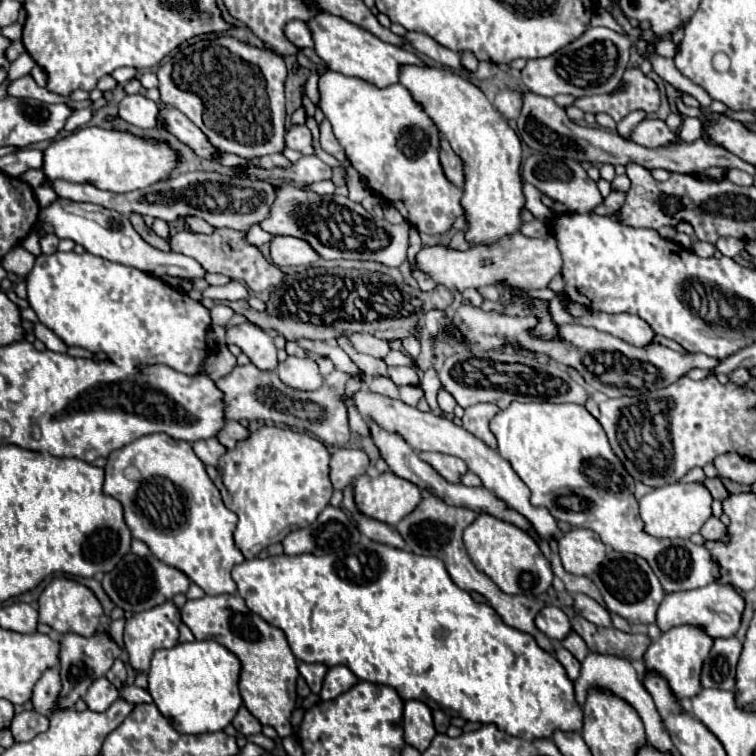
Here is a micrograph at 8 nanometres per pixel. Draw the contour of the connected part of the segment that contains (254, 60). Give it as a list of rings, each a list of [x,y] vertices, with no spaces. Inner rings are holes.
[[[233,36],[205,38],[199,50],[193,56],[179,58],[173,56],[169,62],[159,66],[159,92],[161,102],[179,108],[205,136],[207,140],[221,152],[231,152],[245,158],[259,158],[265,154],[281,152],[285,146],[285,82],[287,82],[287,66],[281,56],[255,48],[247,42],[241,42]]]

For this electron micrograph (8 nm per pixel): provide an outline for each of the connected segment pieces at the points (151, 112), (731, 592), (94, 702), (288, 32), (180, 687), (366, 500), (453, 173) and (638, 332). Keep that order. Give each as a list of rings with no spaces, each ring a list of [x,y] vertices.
[[[125,96],[119,104],[119,116],[133,126],[157,126],[159,108],[153,100],[147,100],[145,96]]]
[[[713,582],[697,590],[687,590],[685,594],[667,594],[657,610],[657,626],[661,632],[667,632],[675,626],[689,624],[701,628],[711,638],[727,638],[739,630],[743,610],[745,610],[745,600],[733,586]]]
[[[97,678],[87,694],[85,694],[85,704],[89,706],[89,710],[95,710],[95,712],[105,712],[115,700],[119,698],[119,692],[117,688],[107,680],[107,678]]]
[[[293,20],[289,22],[289,26],[285,26],[285,36],[299,48],[313,48],[313,36],[311,30],[305,22],[301,20]]]
[[[195,640],[171,650],[157,650],[149,670],[149,694],[157,708],[171,716],[183,734],[203,734],[223,730],[243,704],[239,694],[241,662],[215,640]]]
[[[385,472],[377,478],[361,476],[353,484],[353,496],[357,510],[373,520],[395,526],[403,516],[411,514],[421,500],[421,490],[393,472]]]
[[[441,134],[439,136],[441,140],[441,166],[443,166],[443,172],[447,176],[447,180],[451,184],[455,184],[457,188],[463,186],[463,170],[461,170],[461,158],[457,158],[457,154],[453,154],[447,138]]]
[[[587,312],[579,324],[597,328],[601,332],[609,332],[633,346],[647,346],[653,342],[655,332],[649,324],[633,314],[607,314],[607,312]]]

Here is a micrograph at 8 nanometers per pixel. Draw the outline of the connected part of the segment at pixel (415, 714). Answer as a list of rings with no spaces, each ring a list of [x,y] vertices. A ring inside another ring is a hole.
[[[407,700],[405,702],[405,742],[411,746],[417,746],[417,750],[427,750],[431,740],[435,738],[435,728],[433,728],[433,716],[429,706],[425,706],[419,700]]]

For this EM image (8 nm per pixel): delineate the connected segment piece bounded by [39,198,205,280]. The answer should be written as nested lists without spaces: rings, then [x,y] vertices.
[[[57,198],[49,206],[41,208],[39,220],[41,220],[41,224],[51,226],[51,230],[57,238],[71,238],[73,242],[81,244],[93,256],[101,256],[105,260],[119,262],[119,264],[125,264],[131,268],[139,268],[157,278],[165,276],[165,274],[177,276],[177,278],[189,278],[189,280],[205,278],[205,268],[197,260],[183,256],[183,254],[175,254],[175,252],[161,252],[161,250],[149,246],[135,232],[127,214],[107,210],[107,208],[91,204],[91,202],[73,202],[73,200]]]

